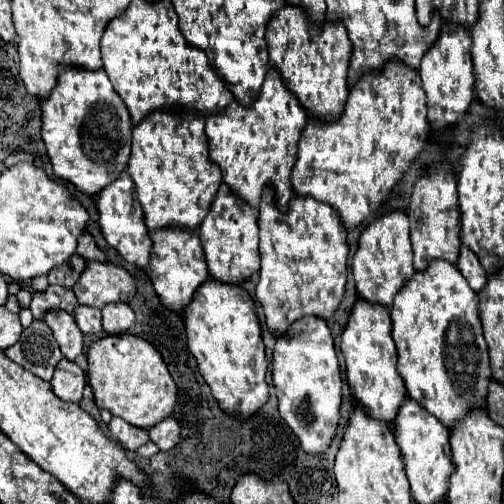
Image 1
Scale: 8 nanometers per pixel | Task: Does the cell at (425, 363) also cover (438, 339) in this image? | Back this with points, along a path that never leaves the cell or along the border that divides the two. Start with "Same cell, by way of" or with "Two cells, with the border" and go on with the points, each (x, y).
Same cell, by way of (426, 352)

